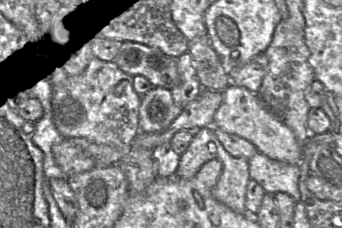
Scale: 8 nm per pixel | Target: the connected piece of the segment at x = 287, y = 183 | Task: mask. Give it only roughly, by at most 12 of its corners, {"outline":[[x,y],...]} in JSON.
{"outline":[[261,153],[248,163],[250,178],[267,194],[300,202],[298,164]]}

